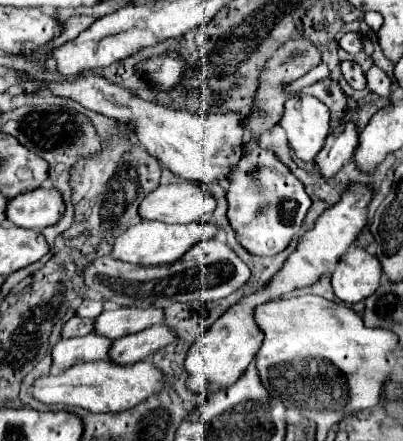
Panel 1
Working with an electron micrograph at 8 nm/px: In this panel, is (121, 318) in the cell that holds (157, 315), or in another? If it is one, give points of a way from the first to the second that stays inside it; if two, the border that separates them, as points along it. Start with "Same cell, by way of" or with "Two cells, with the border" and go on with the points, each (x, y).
Same cell, by way of (138, 323)

